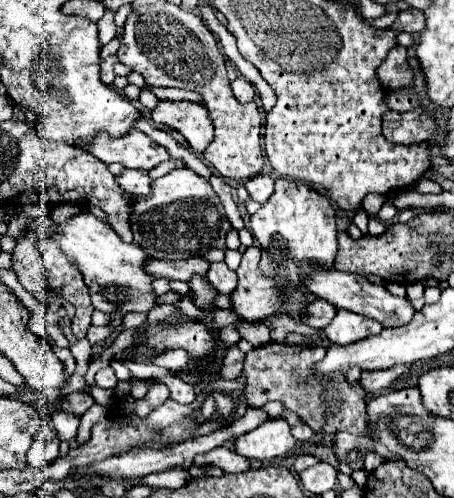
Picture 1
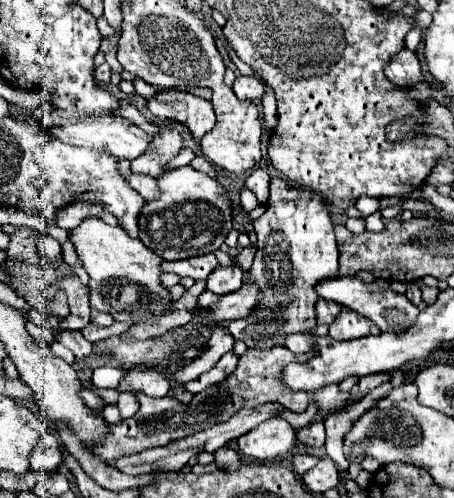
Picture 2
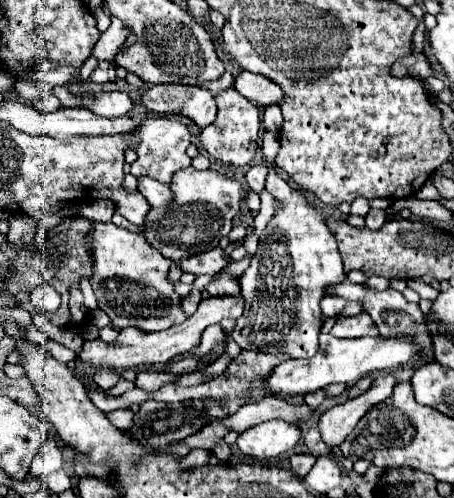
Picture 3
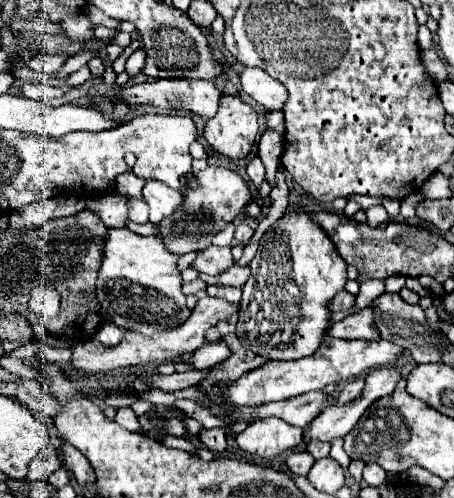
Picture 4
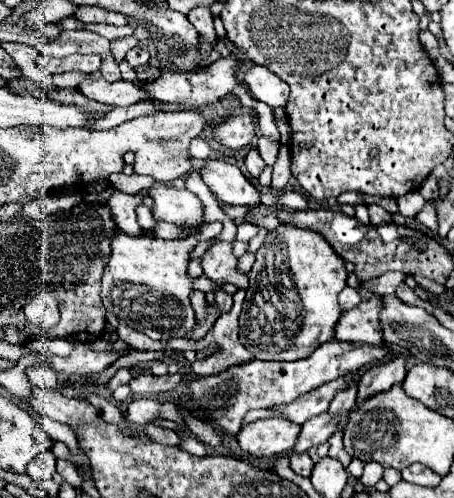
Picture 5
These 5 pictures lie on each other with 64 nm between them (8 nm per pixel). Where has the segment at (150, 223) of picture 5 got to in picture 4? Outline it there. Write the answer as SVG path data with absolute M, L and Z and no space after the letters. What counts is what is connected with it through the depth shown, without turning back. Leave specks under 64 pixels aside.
M130 198L130 220L138 222L138 224L148 222L148 206L144 204L144 200L132 200Z

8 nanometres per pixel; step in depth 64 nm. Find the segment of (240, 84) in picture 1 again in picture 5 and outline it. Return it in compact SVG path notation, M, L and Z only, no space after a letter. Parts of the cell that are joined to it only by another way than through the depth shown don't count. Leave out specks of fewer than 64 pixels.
M252 66L246 72L244 84L248 86L250 94L268 104L268 106L284 106L286 96L288 96L288 84L280 80L274 72L270 72L266 66Z

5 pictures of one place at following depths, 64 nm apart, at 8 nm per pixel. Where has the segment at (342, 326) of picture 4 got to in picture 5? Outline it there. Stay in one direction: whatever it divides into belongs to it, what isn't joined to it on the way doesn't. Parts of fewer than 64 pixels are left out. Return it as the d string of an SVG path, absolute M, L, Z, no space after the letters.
M374 294L370 300L360 302L356 308L342 312L336 324L336 340L382 346L384 334L380 326L380 312L382 312L380 294Z

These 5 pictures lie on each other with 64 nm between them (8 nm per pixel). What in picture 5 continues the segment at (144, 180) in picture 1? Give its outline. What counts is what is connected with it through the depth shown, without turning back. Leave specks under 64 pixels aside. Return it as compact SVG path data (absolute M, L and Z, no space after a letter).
M154 184L150 188L154 198L156 220L172 222L176 226L200 226L204 222L204 204L190 190L176 190Z

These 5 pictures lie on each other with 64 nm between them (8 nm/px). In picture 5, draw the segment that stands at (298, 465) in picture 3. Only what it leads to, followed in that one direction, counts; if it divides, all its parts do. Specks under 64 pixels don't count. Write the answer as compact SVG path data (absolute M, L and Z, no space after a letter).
M294 454L290 456L290 468L298 474L298 476L304 476L304 478L310 478L310 472L314 468L314 462L308 454Z

